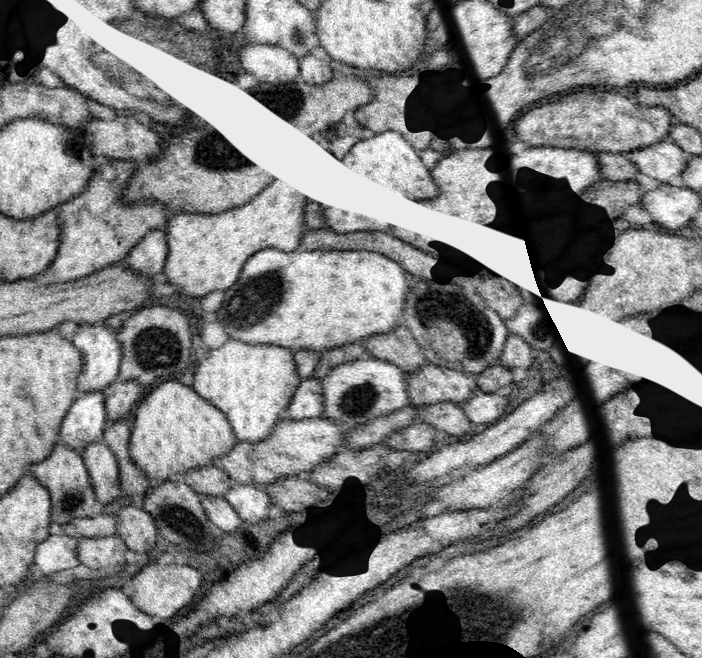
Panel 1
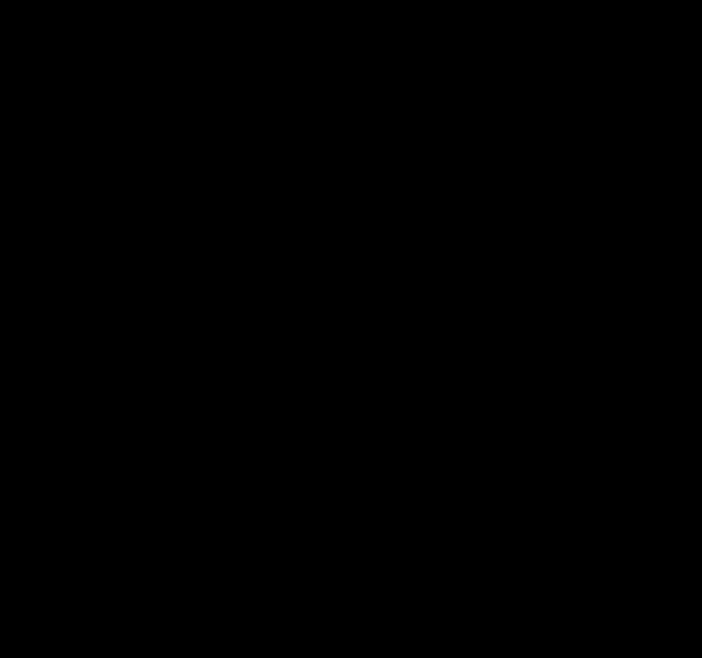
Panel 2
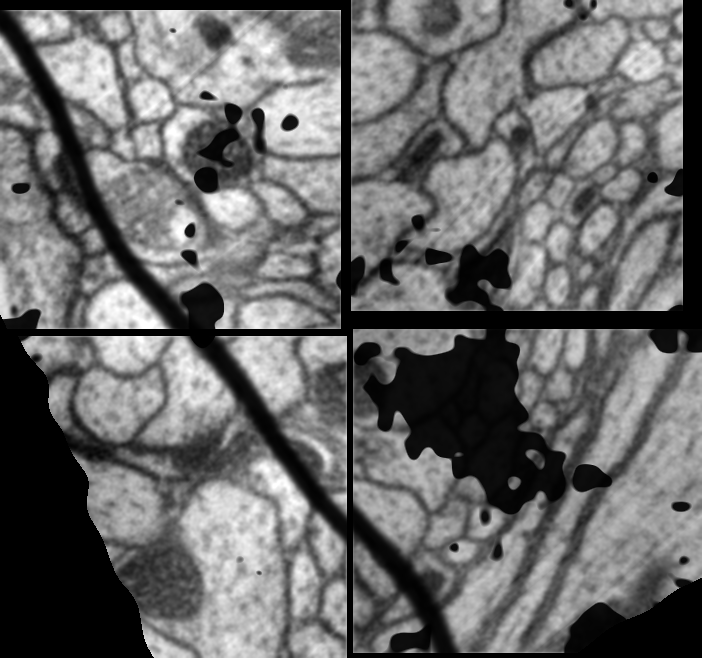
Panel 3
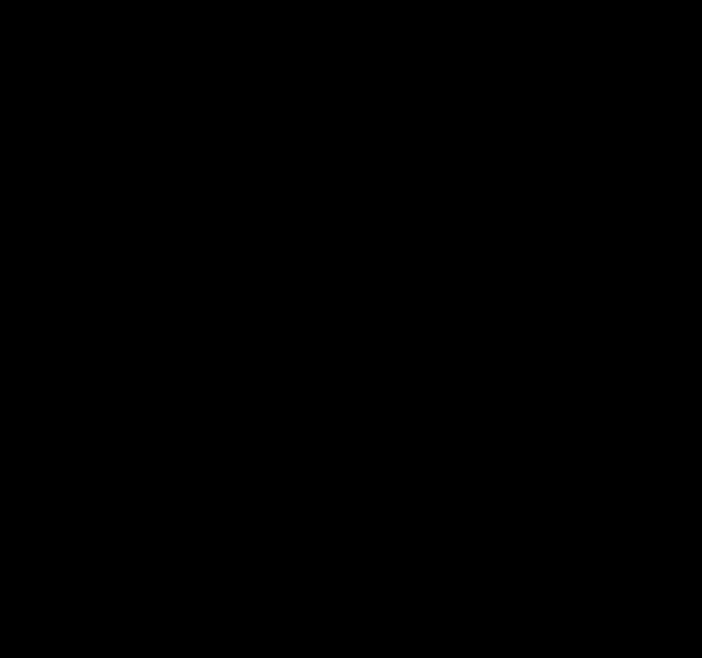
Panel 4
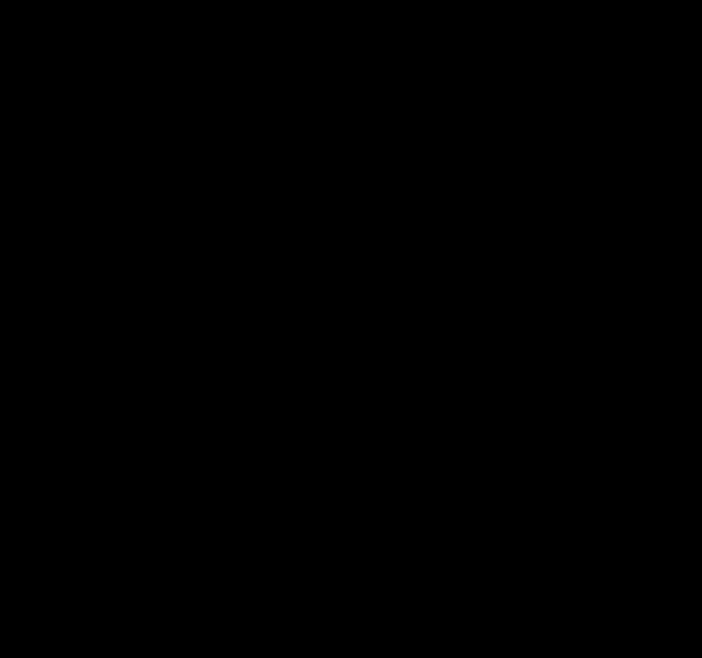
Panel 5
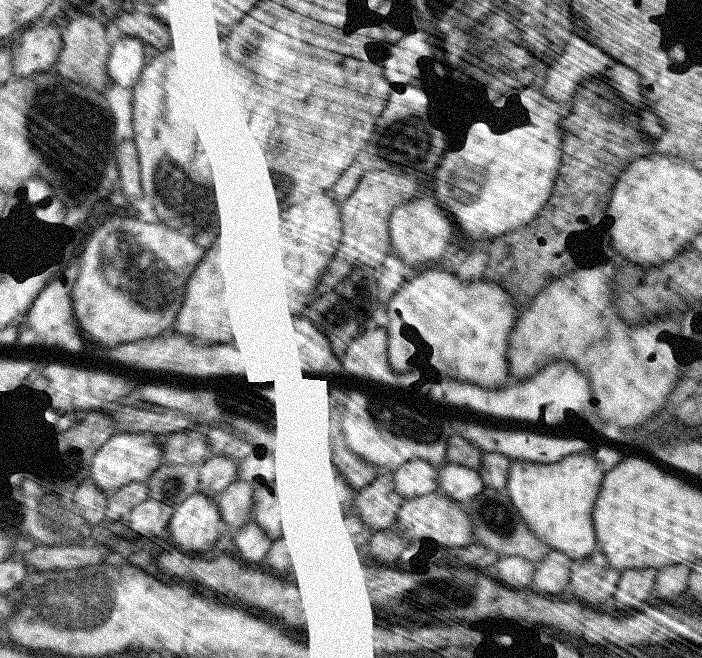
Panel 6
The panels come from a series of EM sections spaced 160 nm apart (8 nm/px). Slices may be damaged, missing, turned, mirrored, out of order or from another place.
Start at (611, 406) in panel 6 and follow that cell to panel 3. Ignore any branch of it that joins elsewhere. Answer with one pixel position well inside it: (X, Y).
(254, 370)

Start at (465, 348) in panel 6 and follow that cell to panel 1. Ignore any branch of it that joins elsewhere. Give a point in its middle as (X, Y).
(382, 171)

